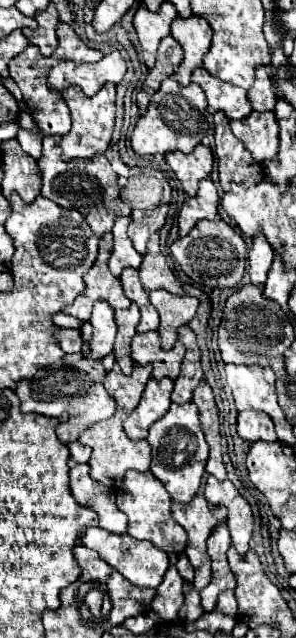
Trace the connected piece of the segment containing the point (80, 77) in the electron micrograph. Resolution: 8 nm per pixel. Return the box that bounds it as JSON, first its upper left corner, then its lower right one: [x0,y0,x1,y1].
[49,51,125,95]

